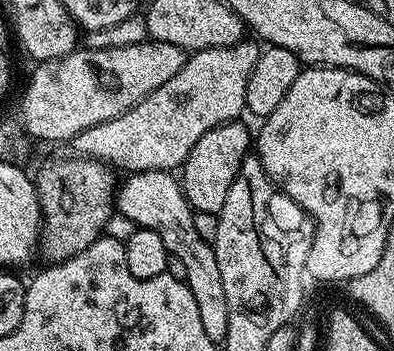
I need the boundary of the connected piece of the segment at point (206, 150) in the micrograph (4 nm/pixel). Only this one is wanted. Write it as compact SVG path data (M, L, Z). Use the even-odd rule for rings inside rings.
M241 122L220 124L215 130L207 130L195 146L191 146L191 154L187 154L183 167L179 172L181 191L185 193L189 207L194 212L215 212L223 210L223 202L227 202L227 193L231 191L231 182L239 174L243 166L243 158L251 152L251 132Z

